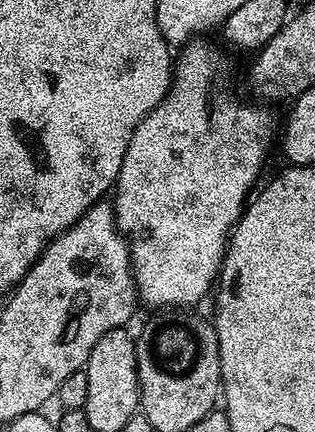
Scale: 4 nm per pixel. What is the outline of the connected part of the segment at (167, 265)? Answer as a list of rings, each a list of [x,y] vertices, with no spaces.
[[[193,39],[176,54],[173,80],[169,93],[156,107],[135,127],[131,135],[131,143],[127,143],[127,151],[123,155],[123,163],[119,167],[119,175],[115,192],[111,197],[114,213],[117,214],[117,228],[124,233],[129,242],[129,263],[133,270],[133,284],[137,286],[137,295],[142,302],[157,307],[197,307],[214,288],[221,272],[221,263],[225,259],[225,247],[233,227],[245,212],[247,202],[254,192],[253,184],[261,177],[261,168],[269,157],[269,144],[273,141],[273,117],[260,104],[244,105],[237,97],[232,97],[225,89],[217,89],[221,85],[221,72],[225,69],[225,57],[205,39]]]

